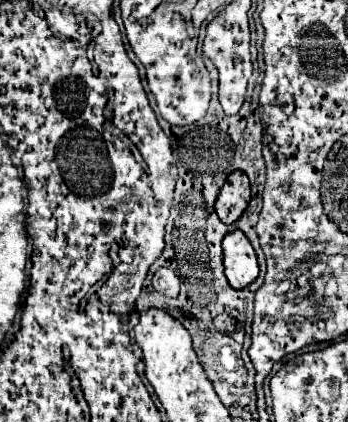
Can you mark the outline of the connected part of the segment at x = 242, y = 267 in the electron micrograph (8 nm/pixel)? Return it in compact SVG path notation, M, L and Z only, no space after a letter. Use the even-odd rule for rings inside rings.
M233 230L223 238L225 276L233 288L245 288L259 276L257 254L249 238L241 230Z

